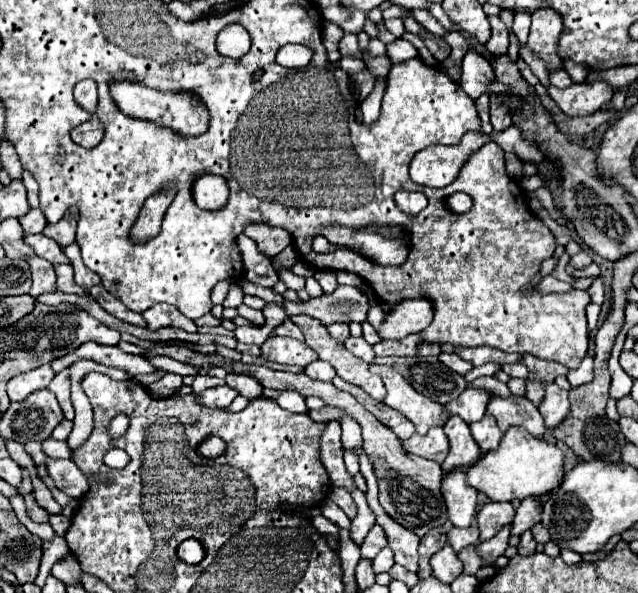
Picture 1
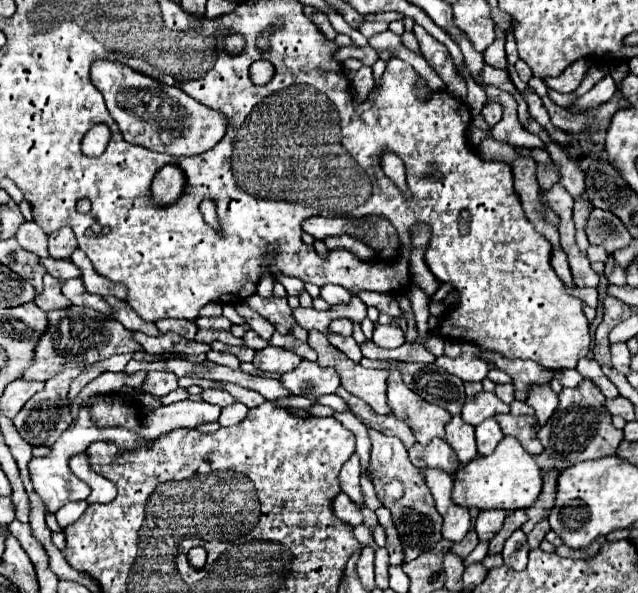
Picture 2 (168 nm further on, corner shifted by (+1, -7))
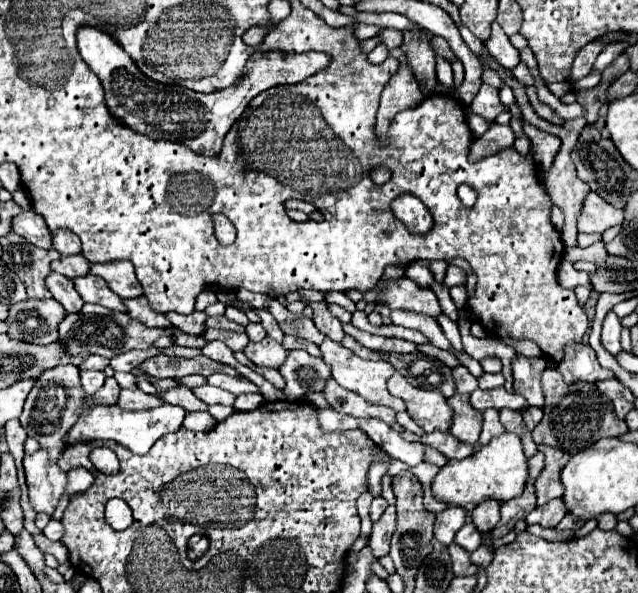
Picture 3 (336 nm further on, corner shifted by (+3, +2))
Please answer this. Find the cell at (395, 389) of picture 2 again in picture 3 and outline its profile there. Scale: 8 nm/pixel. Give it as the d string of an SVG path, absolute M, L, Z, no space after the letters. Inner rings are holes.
M401 373L389 377L387 389L393 397L401 397L407 405L409 417L425 431L431 433L435 429L447 431L451 425L453 411L447 405L447 399L439 391L425 391L413 387Z

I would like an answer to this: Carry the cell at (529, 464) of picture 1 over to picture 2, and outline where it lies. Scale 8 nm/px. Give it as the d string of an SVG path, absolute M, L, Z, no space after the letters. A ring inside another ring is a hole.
M503 438L495 452L489 456L477 456L475 460L463 464L453 476L453 492L451 498L455 504L465 508L479 508L479 510L519 510L529 508L535 498L539 496L543 486L543 472L535 464L535 458L523 450L523 446L515 438Z

